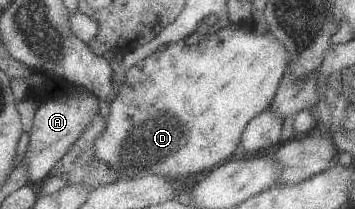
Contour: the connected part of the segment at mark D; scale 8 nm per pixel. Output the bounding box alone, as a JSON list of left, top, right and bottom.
[94,23,288,180]

